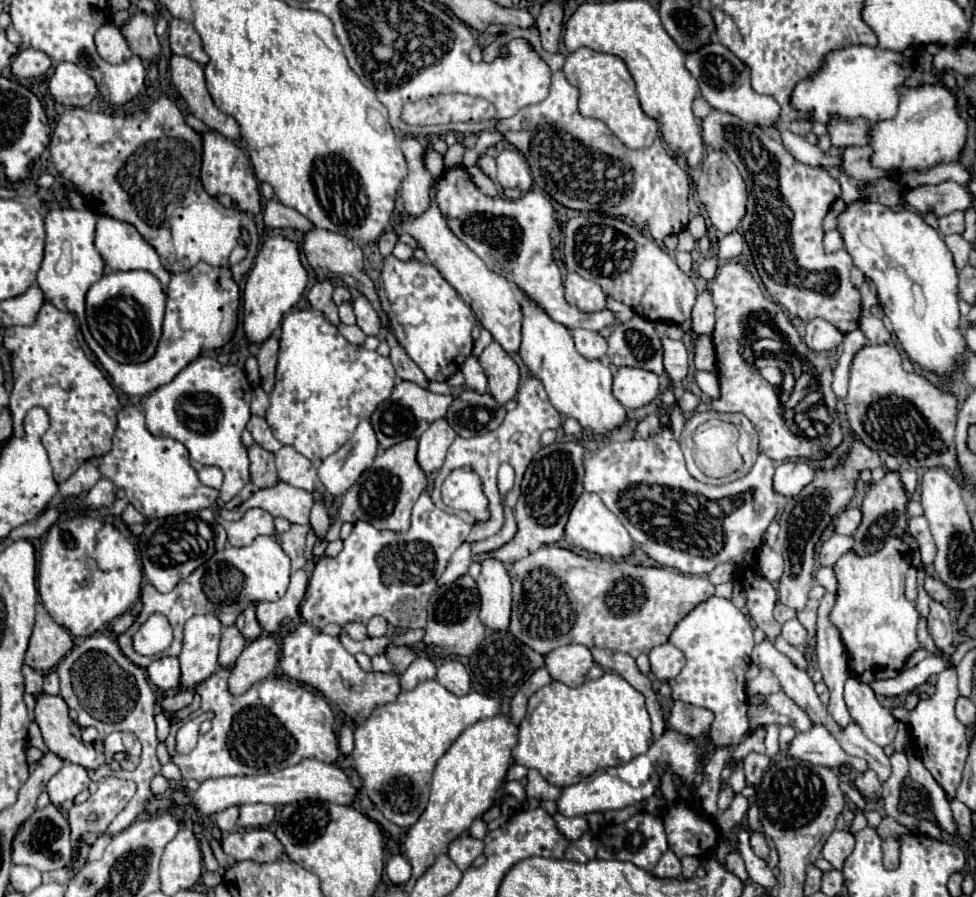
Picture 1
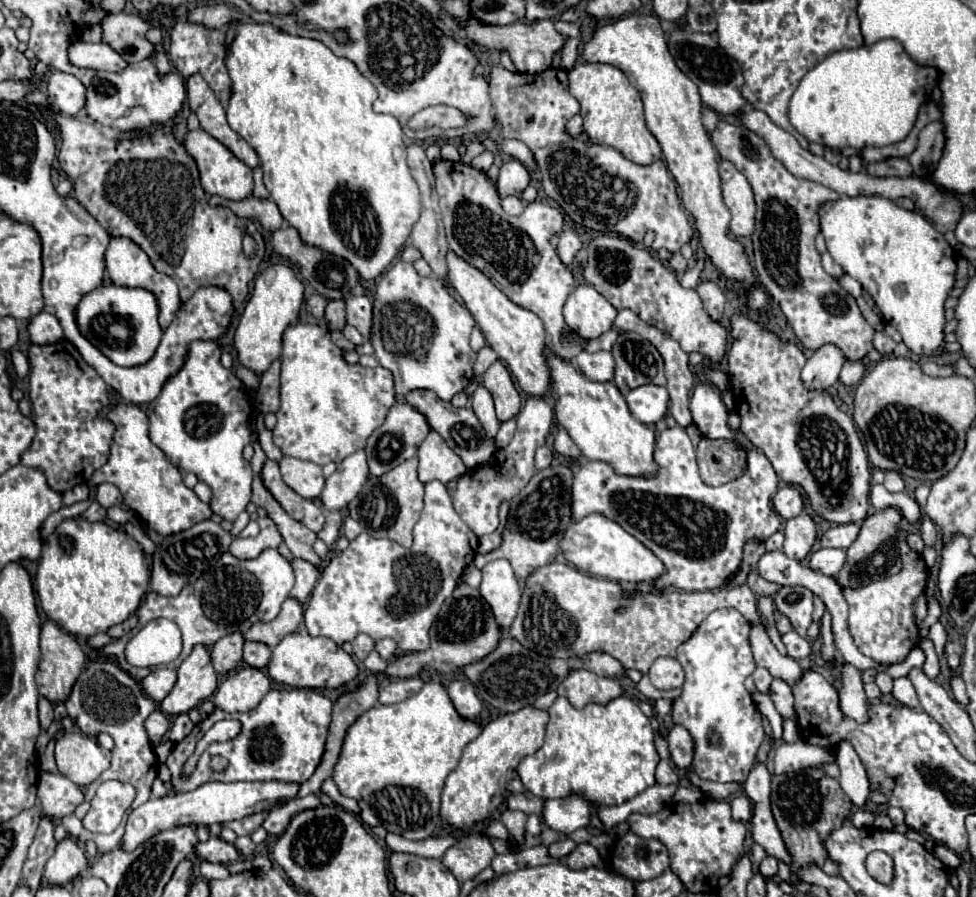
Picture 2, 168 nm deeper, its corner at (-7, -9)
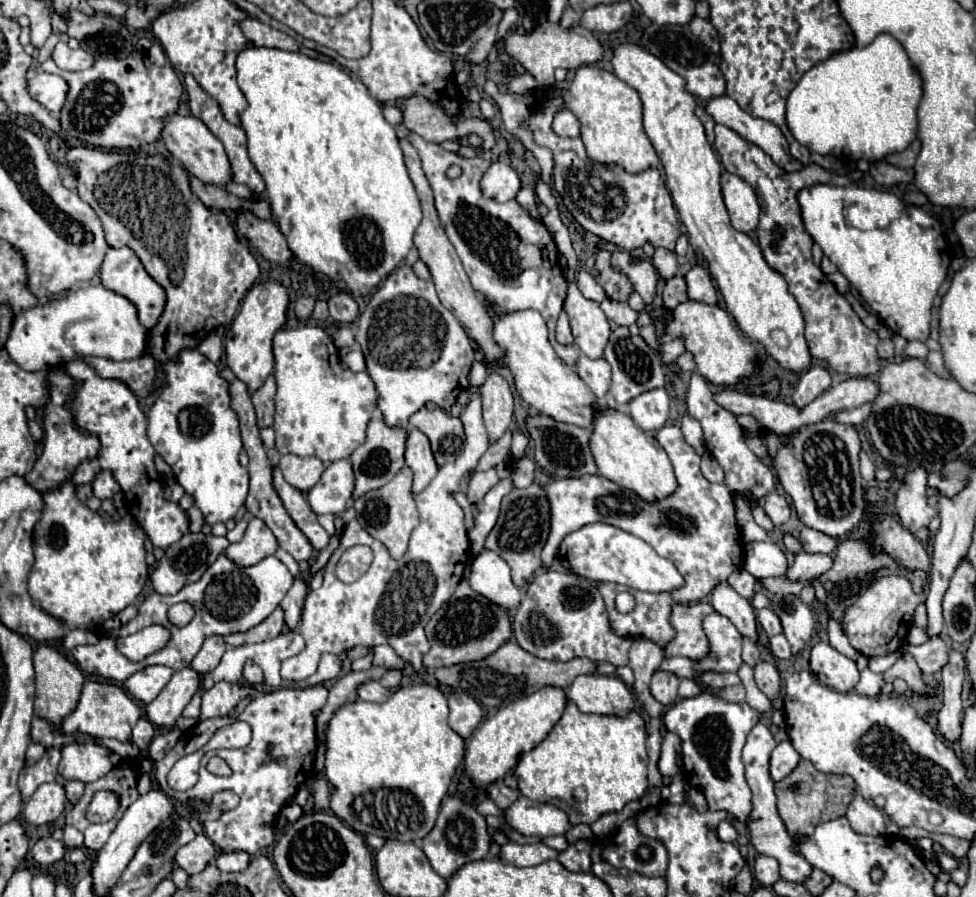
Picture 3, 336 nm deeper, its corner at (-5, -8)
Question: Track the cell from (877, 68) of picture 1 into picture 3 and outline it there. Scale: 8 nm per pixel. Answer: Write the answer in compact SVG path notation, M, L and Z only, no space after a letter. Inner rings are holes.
M878 34L874 38L872 44L864 46L864 48L852 48L852 50L844 50L844 52L836 52L832 54L828 60L812 66L802 78L800 82L796 84L796 88L790 92L788 96L788 110L786 110L786 120L788 120L788 128L790 132L794 134L794 138L808 146L812 152L818 152L818 154L834 154L834 156L842 156L842 154L850 154L852 158L860 160L860 158L866 158L866 160L882 160L886 154L892 154L892 152L902 152L914 138L916 138L916 128L918 128L918 122L916 122L916 110L918 110L918 104L920 104L920 98L922 98L922 78L920 74L916 72L916 68L912 66L906 50L900 46L900 42L896 42L896 38L892 38L890 34Z

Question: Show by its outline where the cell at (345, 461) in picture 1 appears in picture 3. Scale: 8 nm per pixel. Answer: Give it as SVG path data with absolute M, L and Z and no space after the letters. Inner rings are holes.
M332 462L320 482L308 492L308 504L316 514L342 514L352 500L354 470L352 462Z

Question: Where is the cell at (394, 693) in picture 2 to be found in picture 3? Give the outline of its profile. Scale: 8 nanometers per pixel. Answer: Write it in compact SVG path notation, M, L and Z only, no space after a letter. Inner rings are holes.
M364 682L358 690L358 696L366 702L386 702L392 696L392 690L384 688L380 682Z

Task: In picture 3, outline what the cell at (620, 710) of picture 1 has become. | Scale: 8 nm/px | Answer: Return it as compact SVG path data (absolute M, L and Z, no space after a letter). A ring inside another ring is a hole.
M568 702L550 734L534 750L522 754L514 774L526 798L554 802L568 812L572 824L592 824L600 816L620 812L624 804L642 798L648 788L646 768L646 724L636 710L626 716L582 714L574 702ZM580 788L584 798L580 798Z

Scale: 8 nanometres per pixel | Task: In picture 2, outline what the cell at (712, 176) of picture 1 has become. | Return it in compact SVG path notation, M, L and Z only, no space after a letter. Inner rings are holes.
M720 161L720 177L722 177L724 203L732 213L730 233L734 237L752 235L756 203L750 183L730 161Z

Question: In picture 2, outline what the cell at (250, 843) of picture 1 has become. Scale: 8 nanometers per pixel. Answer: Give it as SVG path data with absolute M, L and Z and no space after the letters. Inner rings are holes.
M210 837L208 841L200 841L196 845L196 857L198 861L210 861L210 863L222 863L230 865L230 861L238 861L238 851L234 845L222 841L220 837Z

